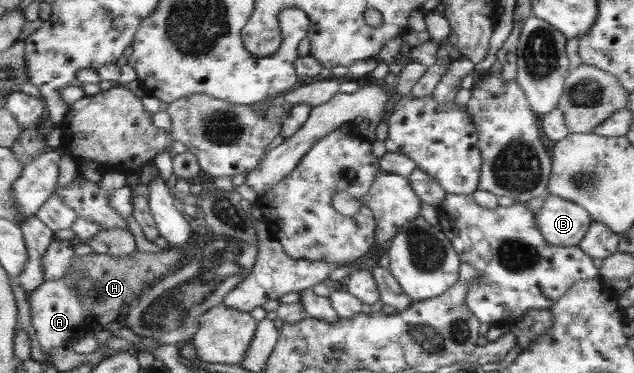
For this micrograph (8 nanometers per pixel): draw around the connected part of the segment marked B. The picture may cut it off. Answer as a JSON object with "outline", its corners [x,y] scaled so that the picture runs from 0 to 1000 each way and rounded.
{"outline":[[[869,523],[858,539],[844,601],[860,643],[874,660],[912,660],[934,598],[927,568],[904,539]]]}

